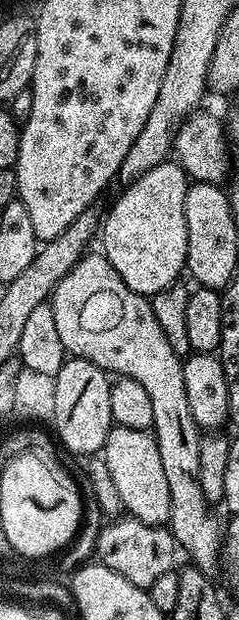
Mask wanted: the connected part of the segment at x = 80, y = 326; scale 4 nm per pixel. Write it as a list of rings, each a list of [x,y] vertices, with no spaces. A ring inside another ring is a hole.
[[[89,252],[59,280],[52,290],[51,305],[55,312],[55,329],[59,332],[59,340],[63,340],[66,355],[91,360],[91,364],[99,364],[99,368],[110,375],[130,378],[147,388],[153,417],[151,433],[159,444],[163,473],[167,475],[167,488],[171,488],[168,529],[178,547],[193,557],[190,558],[192,565],[200,570],[213,572],[219,566],[223,522],[209,511],[212,510],[211,503],[203,496],[203,488],[199,484],[199,444],[203,434],[195,424],[195,416],[191,416],[191,408],[187,405],[187,384],[183,384],[181,367],[183,358],[173,351],[171,344],[167,344],[167,336],[163,336],[163,328],[159,328],[159,320],[155,320],[152,301],[144,294],[131,292],[131,288],[123,284],[123,276],[119,276],[119,272],[111,268],[104,253]]]

